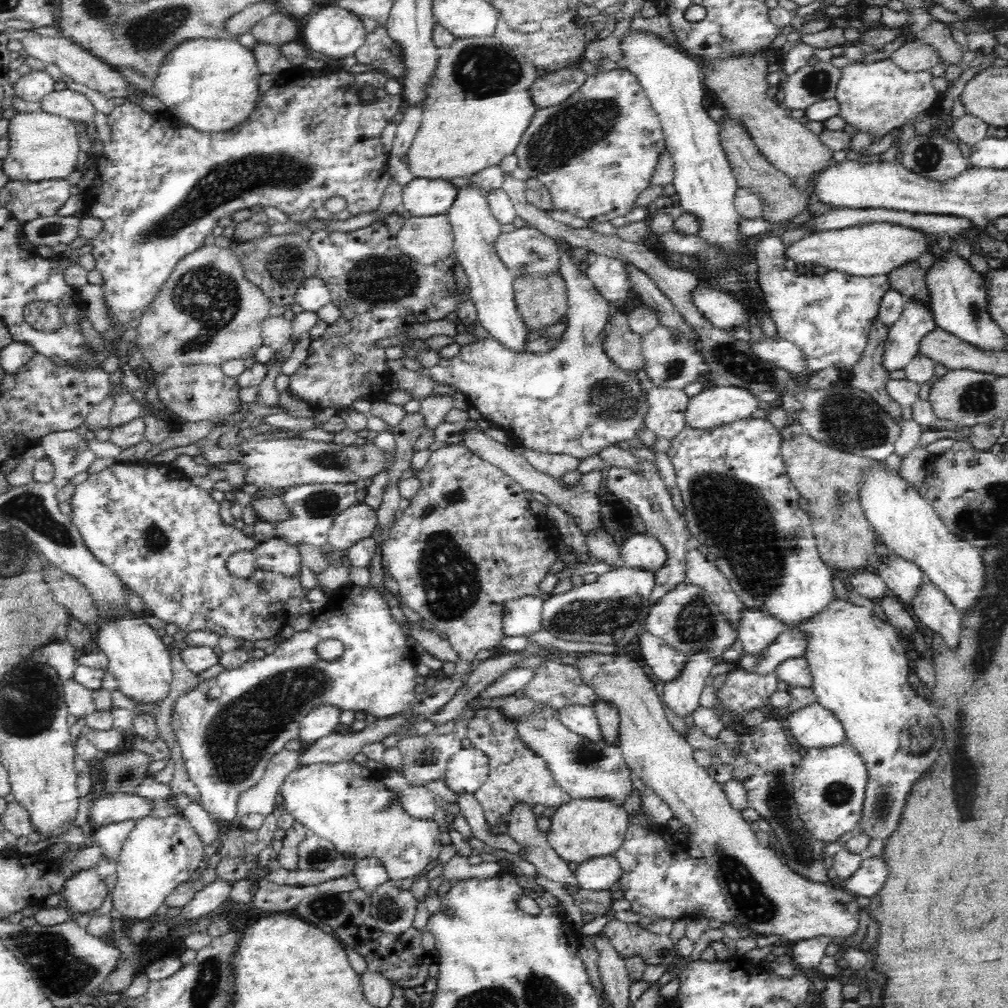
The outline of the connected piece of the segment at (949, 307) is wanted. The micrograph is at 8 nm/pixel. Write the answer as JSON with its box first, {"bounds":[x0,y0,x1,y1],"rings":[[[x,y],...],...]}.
{"bounds":[925,248,1005,349],"rings":[[[955,248],[949,249],[940,258],[935,258],[925,276],[936,326],[980,349],[1003,349],[1005,334],[989,313],[985,275],[976,271]]]}

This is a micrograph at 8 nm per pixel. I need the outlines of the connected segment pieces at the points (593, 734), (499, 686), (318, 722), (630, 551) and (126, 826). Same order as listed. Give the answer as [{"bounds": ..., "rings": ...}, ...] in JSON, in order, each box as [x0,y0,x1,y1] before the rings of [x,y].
[{"bounds":[557,704,602,740],"rings":[[[594,704],[566,705],[557,710],[557,716],[573,732],[592,740],[602,739]]]},{"bounds":[477,668,534,700],"rings":[[[528,668],[510,669],[490,681],[477,694],[479,700],[494,700],[518,694],[521,688],[533,677],[534,670]]]},{"bounds":[298,703,342,746],"rings":[[[328,703],[312,707],[298,724],[299,739],[304,746],[312,745],[324,736],[337,732],[342,711],[338,705]]]},{"bounds":[622,534,668,573],"rings":[[[638,534],[626,540],[626,544],[622,546],[622,558],[630,568],[657,573],[664,568],[668,553],[656,538]]]},{"bounds":[91,820,137,862],"rings":[[[128,820],[128,822],[98,827],[95,829],[95,832],[93,832],[91,843],[100,847],[102,856],[106,860],[117,862],[123,840],[127,837],[129,830],[134,828],[136,821],[137,820]]]}]

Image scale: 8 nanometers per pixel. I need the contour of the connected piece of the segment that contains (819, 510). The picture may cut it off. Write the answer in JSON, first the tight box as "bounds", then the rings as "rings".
{"bounds":[781,435,880,570],"rings":[[[810,435],[794,436],[782,441],[781,455],[786,472],[800,493],[811,518],[813,535],[817,540],[822,561],[838,570],[864,569],[867,554],[874,551],[880,536],[865,516],[859,503],[858,483],[862,469],[873,465],[870,458],[842,452],[816,442]]]}

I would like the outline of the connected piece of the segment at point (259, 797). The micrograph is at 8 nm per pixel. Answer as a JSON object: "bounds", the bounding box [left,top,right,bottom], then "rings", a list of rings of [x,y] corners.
{"bounds":[238,749,301,819],"rings":[[[284,749],[270,759],[262,778],[238,798],[238,819],[252,812],[264,817],[277,813],[276,796],[286,776],[298,768],[301,752]]]}

